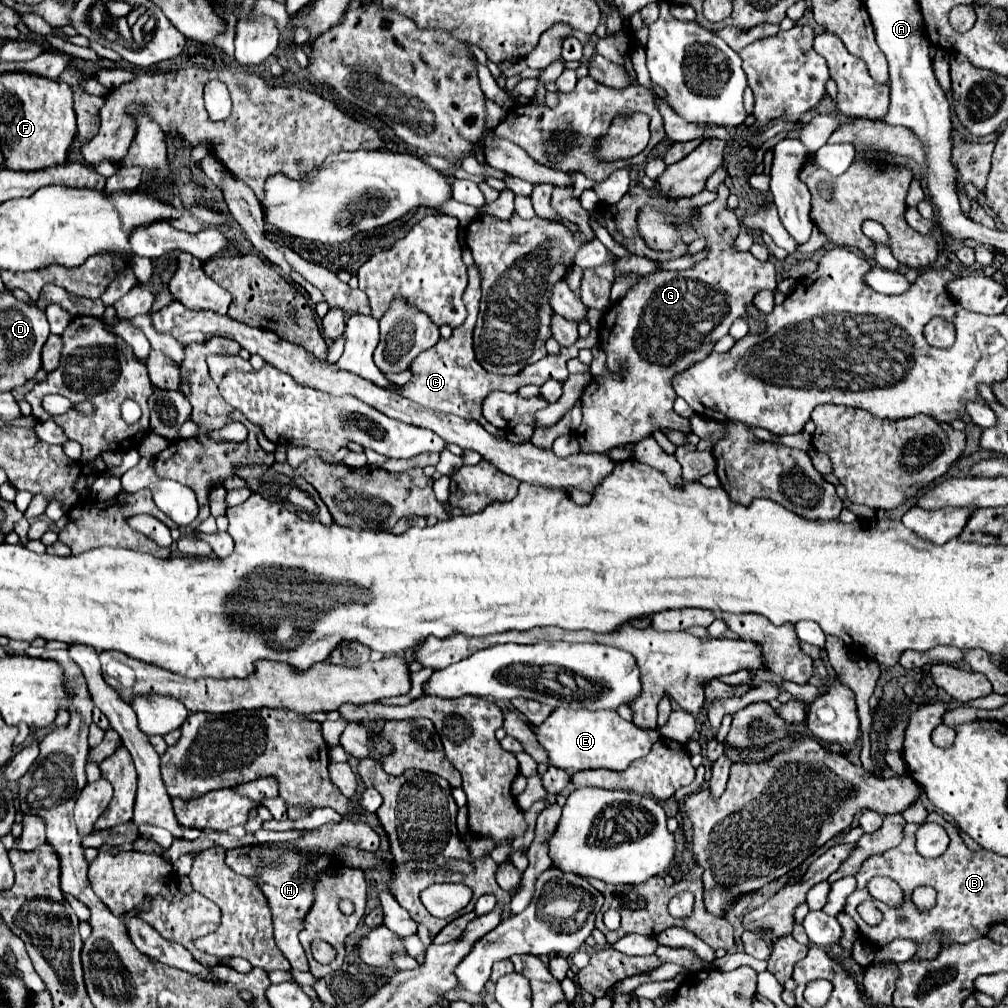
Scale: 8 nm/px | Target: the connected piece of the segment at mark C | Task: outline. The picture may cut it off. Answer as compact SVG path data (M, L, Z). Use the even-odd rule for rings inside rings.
M478 264L468 266L468 278L470 278L470 284L464 290L464 304L466 304L466 310L468 310L466 322L462 326L454 328L450 340L440 338L436 346L422 352L414 360L414 366L410 366L410 370L414 372L412 380L402 386L402 396L418 402L420 406L426 406L430 410L438 410L438 412L444 412L444 414L456 414L456 416L466 418L466 420L480 420L482 418L482 402L484 402L486 394L490 394L494 390L516 392L524 384L538 384L536 380L542 380L542 384L549 379L564 382L568 378L566 360L578 356L580 348L594 348L598 344L598 332L592 330L586 340L578 338L578 346L562 348L560 356L546 356L540 362L526 366L516 376L502 376L502 374L486 372L478 364L478 360L474 356L474 344L472 344L472 330L474 330L474 324L476 324L478 304L480 304L480 268L478 268Z

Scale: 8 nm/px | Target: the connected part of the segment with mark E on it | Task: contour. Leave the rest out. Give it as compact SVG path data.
M556 708L542 726L536 728L538 742L546 748L550 756L550 764L572 772L578 770L626 770L634 760L646 756L652 746L662 738L662 734L654 728L640 728L634 722L628 722L618 716L616 710L570 710Z

